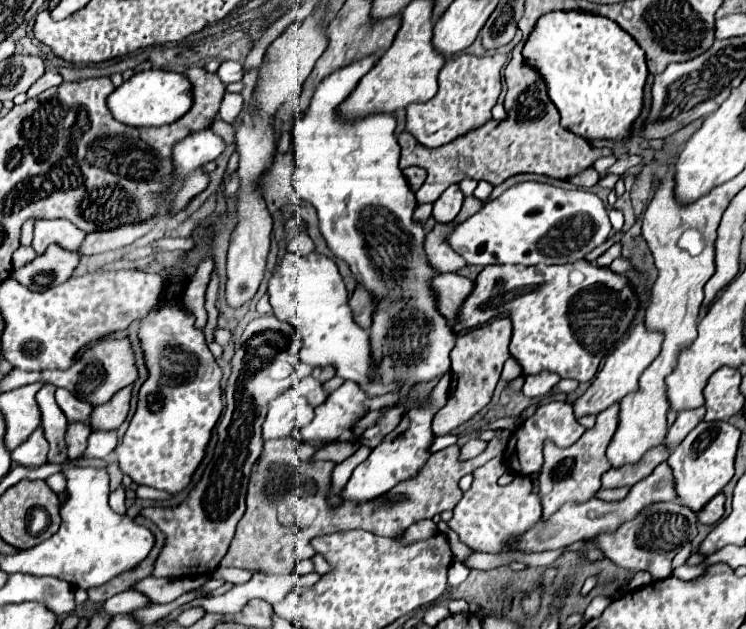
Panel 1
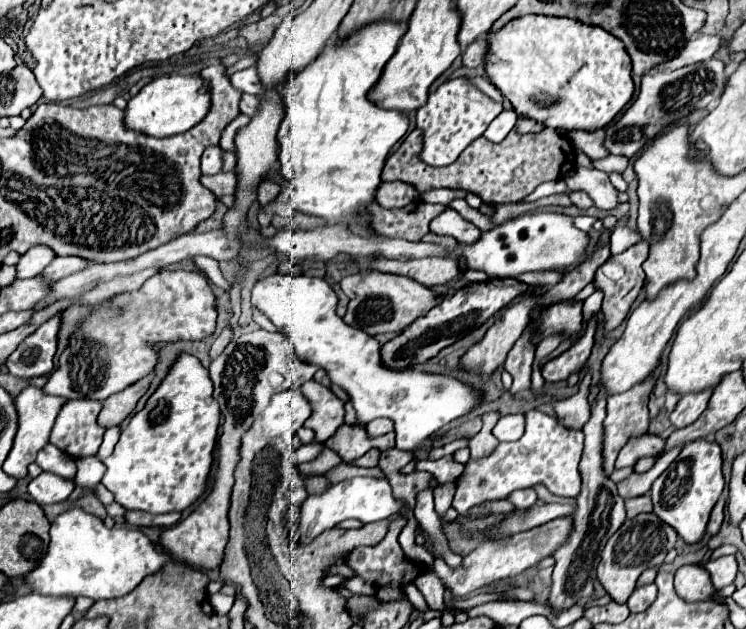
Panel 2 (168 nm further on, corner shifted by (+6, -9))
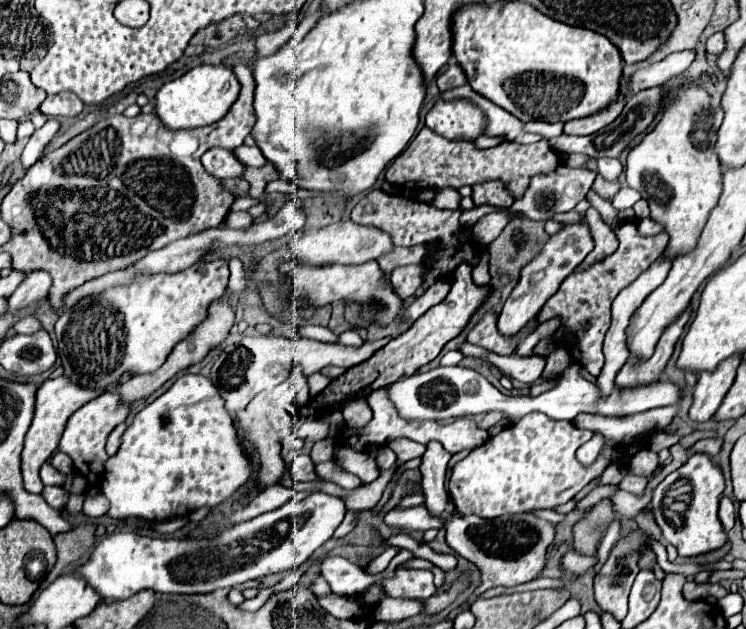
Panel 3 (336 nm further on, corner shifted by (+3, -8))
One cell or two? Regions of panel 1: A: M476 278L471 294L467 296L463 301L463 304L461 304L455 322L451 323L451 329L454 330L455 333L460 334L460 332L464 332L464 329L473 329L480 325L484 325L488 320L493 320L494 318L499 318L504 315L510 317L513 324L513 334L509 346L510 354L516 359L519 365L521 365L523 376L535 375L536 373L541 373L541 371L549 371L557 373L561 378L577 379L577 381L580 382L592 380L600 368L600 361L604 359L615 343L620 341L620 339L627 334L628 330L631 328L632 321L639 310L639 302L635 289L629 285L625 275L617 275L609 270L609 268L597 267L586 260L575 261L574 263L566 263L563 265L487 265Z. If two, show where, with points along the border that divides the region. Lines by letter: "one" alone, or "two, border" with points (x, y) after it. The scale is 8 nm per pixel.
A: one

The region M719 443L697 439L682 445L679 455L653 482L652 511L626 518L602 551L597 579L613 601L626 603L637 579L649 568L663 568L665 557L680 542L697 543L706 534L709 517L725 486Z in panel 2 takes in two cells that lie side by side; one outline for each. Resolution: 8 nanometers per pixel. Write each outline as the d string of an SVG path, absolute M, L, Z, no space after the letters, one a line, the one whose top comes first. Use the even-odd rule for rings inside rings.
M697 439L682 445L679 455L653 482L652 511L677 531L681 542L697 543L706 534L709 517L725 486L722 450L719 443Z
M653 511L637 514L634 518L626 518L603 548L596 573L597 579L613 601L626 603L636 589L635 584L641 574L649 568L663 568L667 553L676 549L680 542L677 531L666 522L662 522Z

